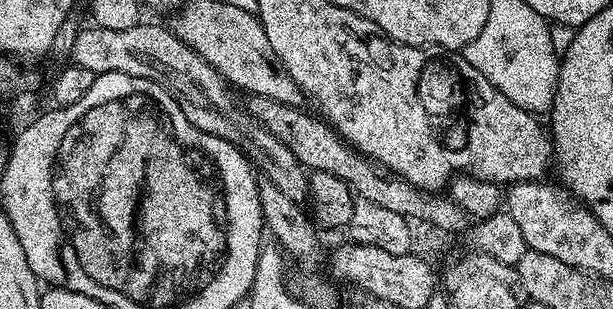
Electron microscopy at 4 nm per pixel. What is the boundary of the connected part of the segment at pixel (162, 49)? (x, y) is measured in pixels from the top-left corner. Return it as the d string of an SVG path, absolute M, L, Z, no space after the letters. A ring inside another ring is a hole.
M140 23L129 27L129 31L105 31L98 27L80 28L75 33L71 45L71 58L74 64L85 67L85 71L100 73L120 73L137 79L149 79L163 88L174 101L179 102L181 111L193 127L202 133L217 135L233 143L266 182L273 185L286 198L298 203L308 200L311 183L308 170L281 143L281 139L269 135L263 124L252 117L242 104L235 102L236 94L217 70L209 67L201 55L194 53L186 43L170 28L163 25L146 25ZM263 172L263 173L262 173Z

